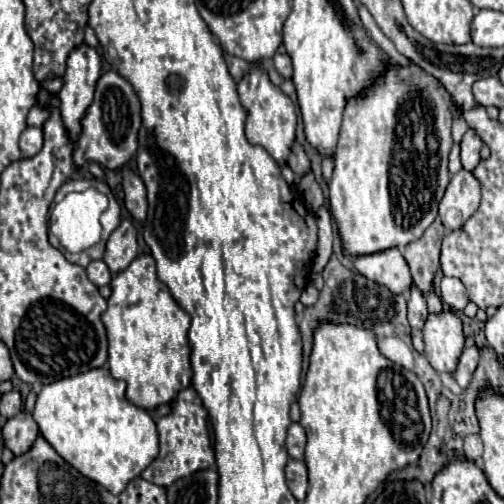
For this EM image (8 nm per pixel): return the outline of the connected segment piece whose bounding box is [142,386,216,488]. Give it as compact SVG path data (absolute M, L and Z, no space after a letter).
M192 386L184 388L182 392L176 394L172 402L172 412L168 416L158 418L158 436L160 436L160 454L158 458L142 472L142 478L158 484L158 486L170 486L182 476L194 474L196 470L204 470L214 466L214 448L210 444L210 432L208 432L208 412L202 406L198 394L194 392Z

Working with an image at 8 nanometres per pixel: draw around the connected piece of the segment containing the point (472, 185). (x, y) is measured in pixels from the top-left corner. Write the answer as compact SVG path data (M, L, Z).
M460 168L440 200L440 220L446 230L458 230L480 206L480 182L478 178Z

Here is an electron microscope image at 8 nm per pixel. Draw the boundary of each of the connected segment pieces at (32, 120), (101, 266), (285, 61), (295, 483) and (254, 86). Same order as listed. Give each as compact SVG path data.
M34 106L30 112L28 112L28 126L42 126L44 124L44 120L46 120L46 116L48 116L48 112L44 114L46 110L44 108L38 108L38 106Z
M94 260L86 266L86 272L88 272L88 278L96 284L96 286L106 286L110 284L112 280L112 272L108 270L108 266L102 262L102 260Z
M274 54L274 66L276 70L284 76L284 78L292 78L292 60L288 58L288 54Z
M294 458L288 460L286 464L286 484L290 488L290 492L294 494L294 498L298 502L304 500L306 490L308 490L308 472L306 472L306 464L304 460L296 462Z
M252 62L250 72L238 82L238 96L242 106L248 110L248 122L246 122L248 142L264 146L276 162L286 164L296 132L296 108L290 96L286 96L276 84L270 82L262 62Z

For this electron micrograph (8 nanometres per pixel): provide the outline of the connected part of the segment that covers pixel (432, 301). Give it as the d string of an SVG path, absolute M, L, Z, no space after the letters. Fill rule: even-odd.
M430 286L426 300L428 300L428 310L430 310L432 314L438 314L438 312L442 310L442 300L440 300L440 296L438 296L438 292L436 292L434 286Z

